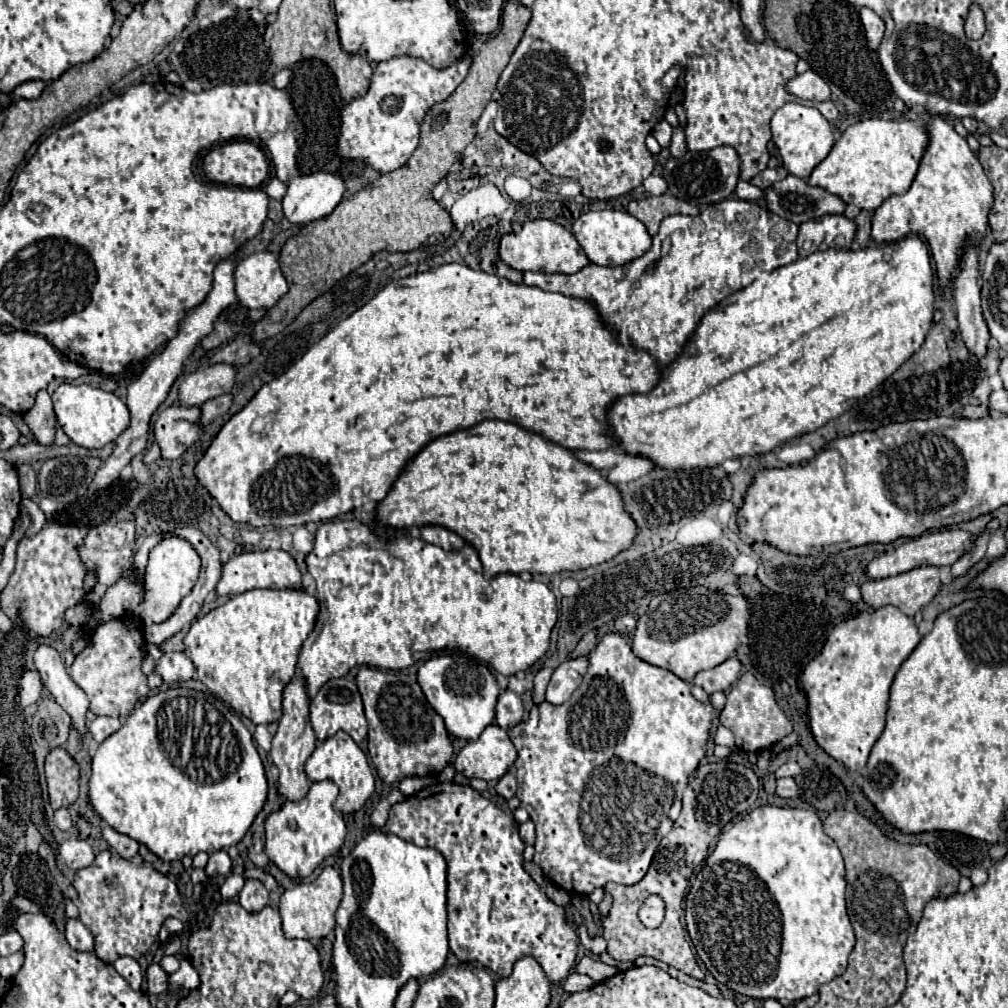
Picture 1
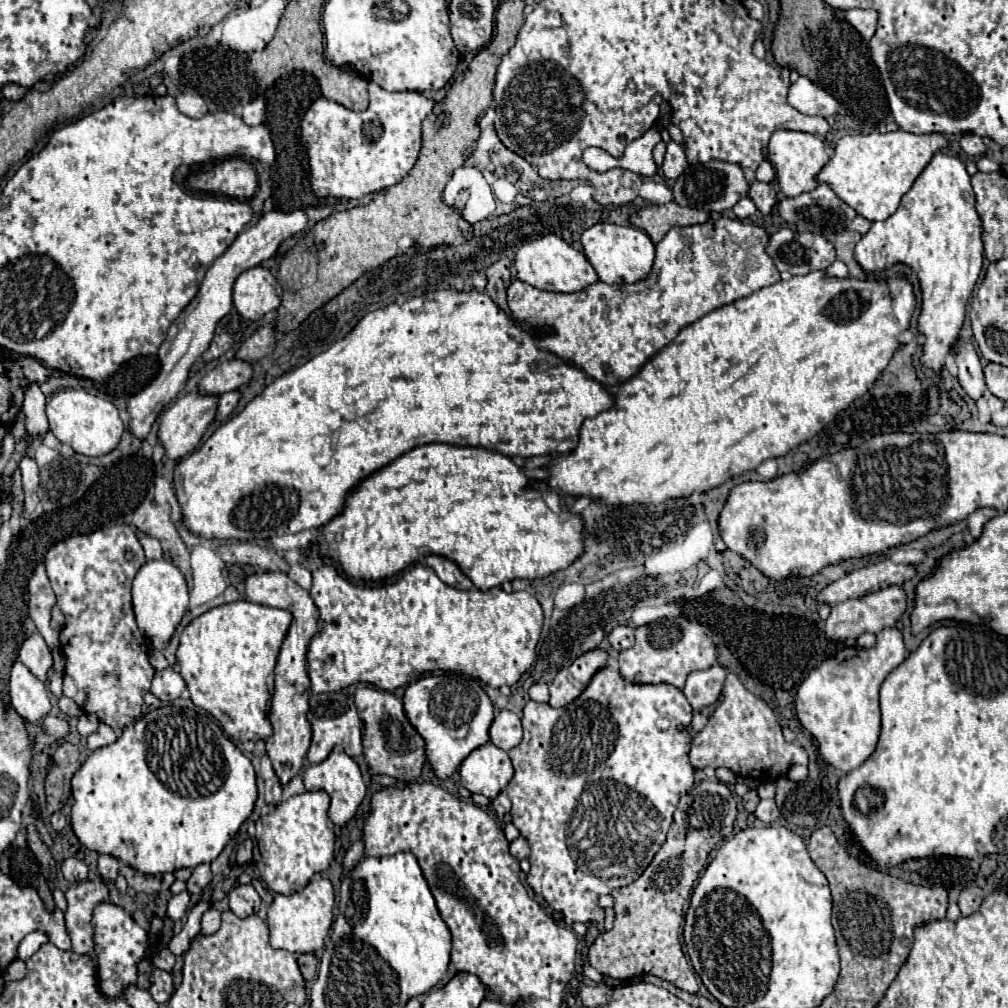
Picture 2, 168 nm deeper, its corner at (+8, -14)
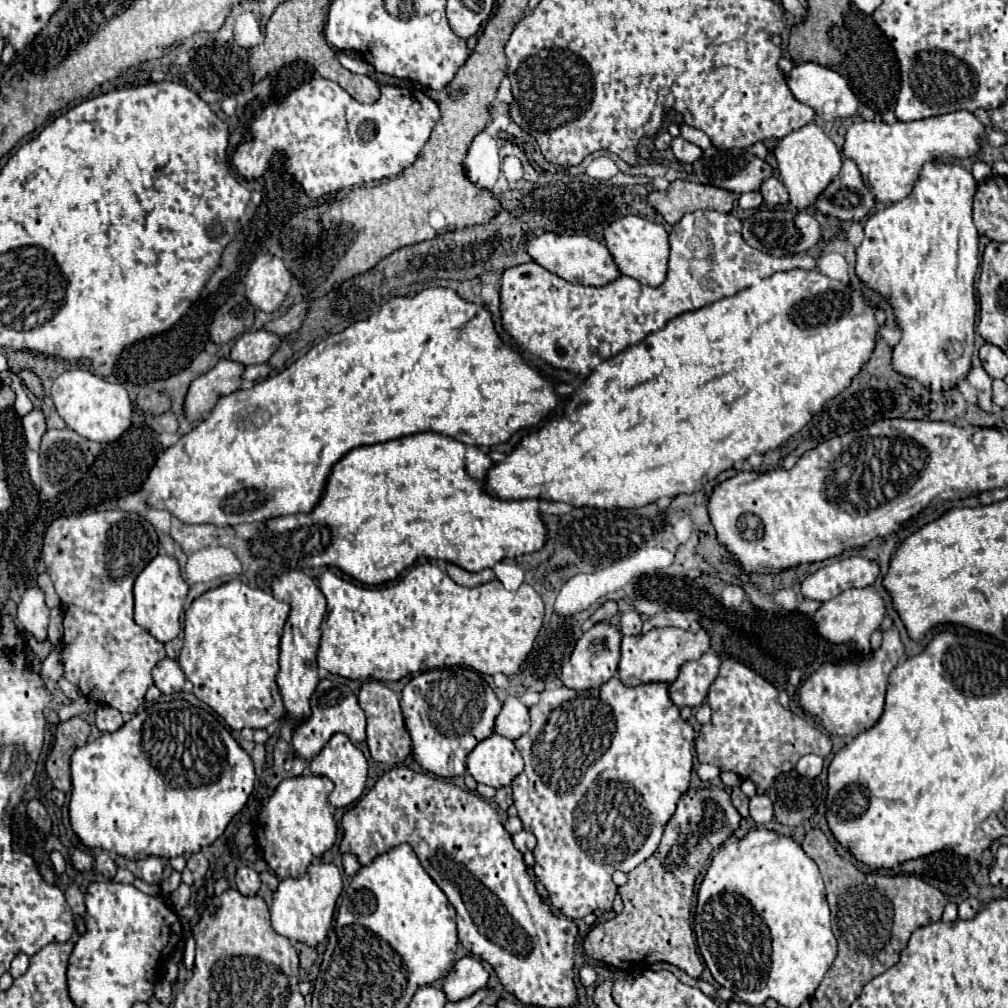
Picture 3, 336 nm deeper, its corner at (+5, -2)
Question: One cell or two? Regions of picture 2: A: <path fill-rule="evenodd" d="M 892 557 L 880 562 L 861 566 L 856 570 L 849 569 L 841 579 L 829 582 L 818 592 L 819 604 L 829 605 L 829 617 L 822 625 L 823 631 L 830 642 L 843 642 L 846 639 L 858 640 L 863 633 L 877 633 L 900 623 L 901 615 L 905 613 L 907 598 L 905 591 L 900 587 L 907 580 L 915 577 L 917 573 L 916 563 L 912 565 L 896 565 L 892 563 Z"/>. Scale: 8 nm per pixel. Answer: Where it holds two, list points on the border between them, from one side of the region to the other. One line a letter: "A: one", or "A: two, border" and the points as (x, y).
A: two, border (899, 586), (894, 584), (860, 597), (848, 598), (832, 607)

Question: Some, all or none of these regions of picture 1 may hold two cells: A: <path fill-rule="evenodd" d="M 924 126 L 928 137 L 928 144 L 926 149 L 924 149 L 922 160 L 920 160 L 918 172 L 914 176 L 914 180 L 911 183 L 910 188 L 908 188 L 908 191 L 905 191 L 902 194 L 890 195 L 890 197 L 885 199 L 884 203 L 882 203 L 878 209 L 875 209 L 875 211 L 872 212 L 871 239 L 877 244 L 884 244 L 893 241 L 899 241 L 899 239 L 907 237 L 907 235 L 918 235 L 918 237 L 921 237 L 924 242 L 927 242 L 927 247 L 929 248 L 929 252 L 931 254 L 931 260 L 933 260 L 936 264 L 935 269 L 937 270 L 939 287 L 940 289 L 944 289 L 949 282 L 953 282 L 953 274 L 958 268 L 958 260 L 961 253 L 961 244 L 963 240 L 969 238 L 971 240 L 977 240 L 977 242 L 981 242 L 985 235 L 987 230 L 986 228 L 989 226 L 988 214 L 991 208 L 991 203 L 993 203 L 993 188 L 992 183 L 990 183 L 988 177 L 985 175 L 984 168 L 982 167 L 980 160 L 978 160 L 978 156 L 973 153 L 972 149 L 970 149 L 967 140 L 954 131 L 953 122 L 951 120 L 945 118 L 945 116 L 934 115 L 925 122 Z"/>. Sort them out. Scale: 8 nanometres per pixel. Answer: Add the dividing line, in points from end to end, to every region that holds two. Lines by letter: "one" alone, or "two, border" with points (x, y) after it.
A: one

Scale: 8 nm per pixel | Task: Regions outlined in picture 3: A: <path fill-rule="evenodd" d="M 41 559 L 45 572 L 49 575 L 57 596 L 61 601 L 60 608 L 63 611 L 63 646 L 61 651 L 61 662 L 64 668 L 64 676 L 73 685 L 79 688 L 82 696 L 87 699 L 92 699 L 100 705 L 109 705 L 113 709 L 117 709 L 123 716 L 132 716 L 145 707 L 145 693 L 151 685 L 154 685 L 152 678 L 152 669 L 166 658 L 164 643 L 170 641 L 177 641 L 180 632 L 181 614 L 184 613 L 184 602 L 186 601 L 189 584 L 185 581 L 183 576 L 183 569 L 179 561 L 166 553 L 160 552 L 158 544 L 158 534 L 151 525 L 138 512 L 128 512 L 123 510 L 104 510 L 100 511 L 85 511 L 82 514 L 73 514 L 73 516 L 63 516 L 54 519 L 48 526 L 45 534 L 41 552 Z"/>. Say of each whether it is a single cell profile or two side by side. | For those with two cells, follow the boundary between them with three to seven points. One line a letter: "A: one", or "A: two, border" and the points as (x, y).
A: two, border (159, 551), (134, 579), (132, 589), (133, 618), (163, 643)

